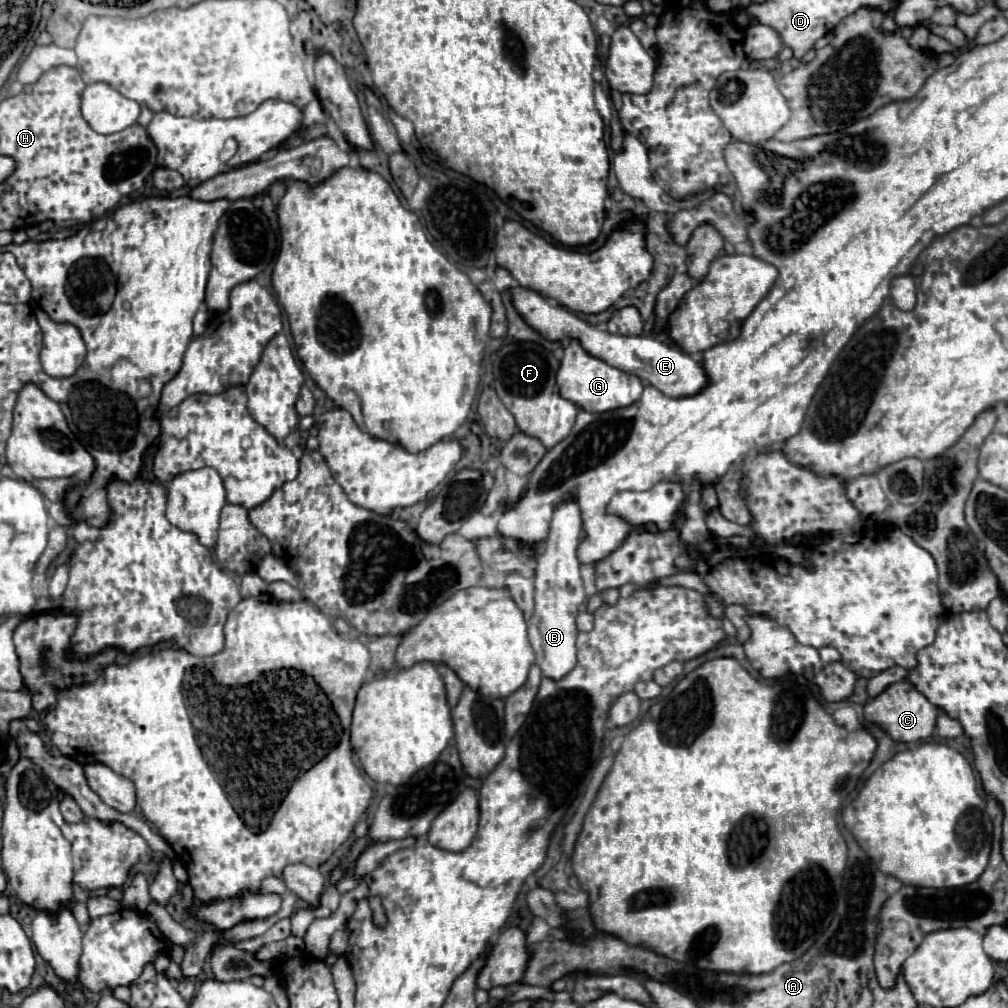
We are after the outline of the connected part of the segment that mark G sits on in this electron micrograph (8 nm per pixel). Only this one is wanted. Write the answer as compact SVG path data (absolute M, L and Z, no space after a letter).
M570 339L568 345L564 347L564 357L562 357L562 363L558 369L556 383L558 383L560 395L564 399L574 401L578 407L582 407L584 411L590 411L590 413L604 413L604 411L618 409L618 407L628 407L640 399L642 389L644 389L642 381L636 375L624 373L624 371L604 363L602 359L592 357L590 353L586 353L582 349L578 339Z

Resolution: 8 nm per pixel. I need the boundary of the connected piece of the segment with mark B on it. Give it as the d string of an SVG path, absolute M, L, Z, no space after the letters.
M574 499L560 503L550 521L550 533L544 539L536 555L536 607L528 621L528 641L536 653L536 665L542 669L542 675L548 679L562 679L576 667L576 615L578 605L586 601L580 561L576 555L578 535L582 531L582 513Z

